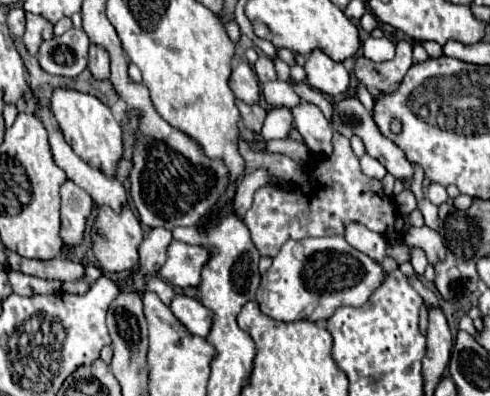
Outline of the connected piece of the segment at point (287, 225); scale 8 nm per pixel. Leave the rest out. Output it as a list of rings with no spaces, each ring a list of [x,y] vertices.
[[[334,133],[332,153],[328,157],[314,159],[308,171],[308,179],[300,185],[264,185],[256,191],[254,203],[244,215],[244,225],[248,227],[254,245],[270,245],[262,251],[266,257],[276,255],[276,243],[282,245],[286,239],[306,239],[306,237],[344,237],[344,227],[348,223],[360,223],[386,239],[386,245],[402,243],[402,233],[396,231],[394,223],[398,217],[396,203],[384,193],[382,181],[366,177],[360,171],[358,157],[354,155],[350,141],[344,135]]]

